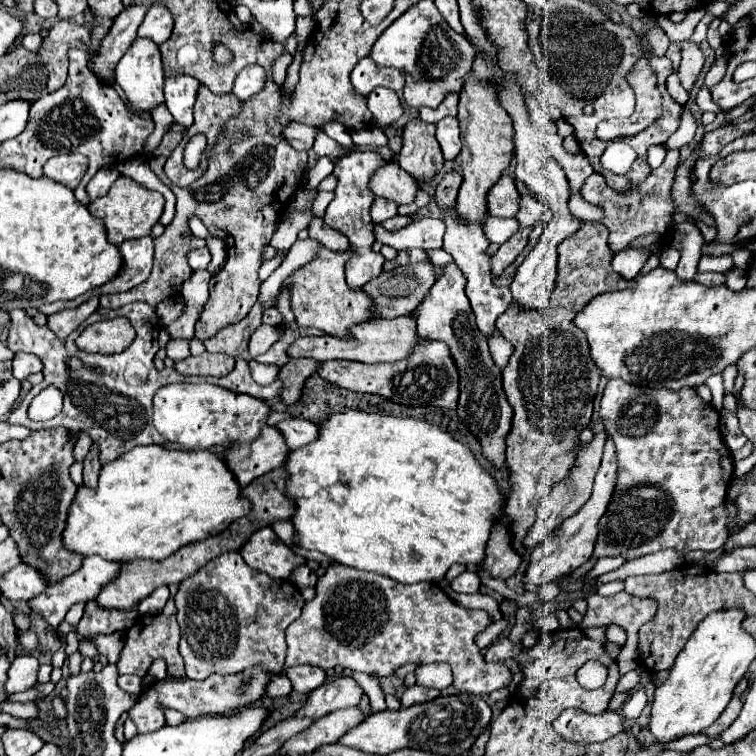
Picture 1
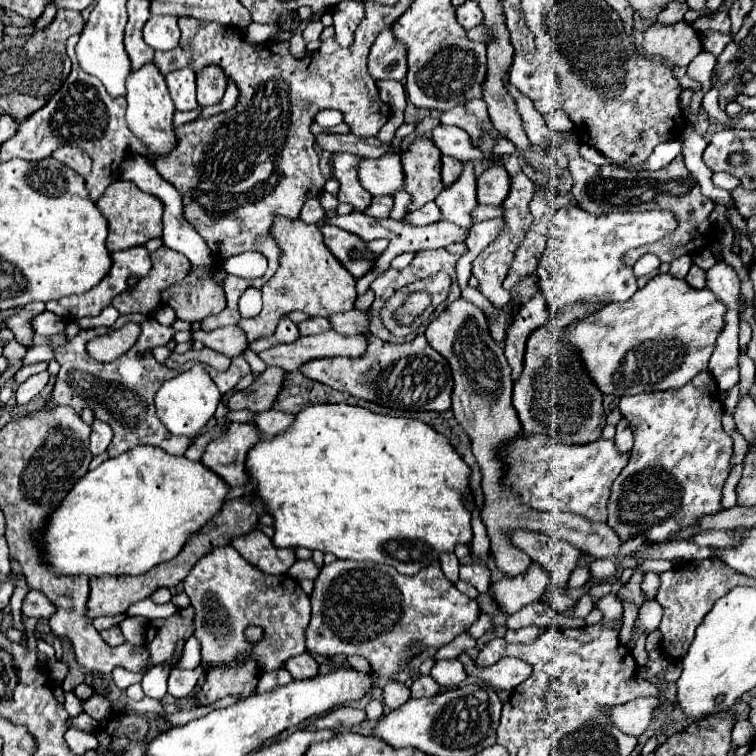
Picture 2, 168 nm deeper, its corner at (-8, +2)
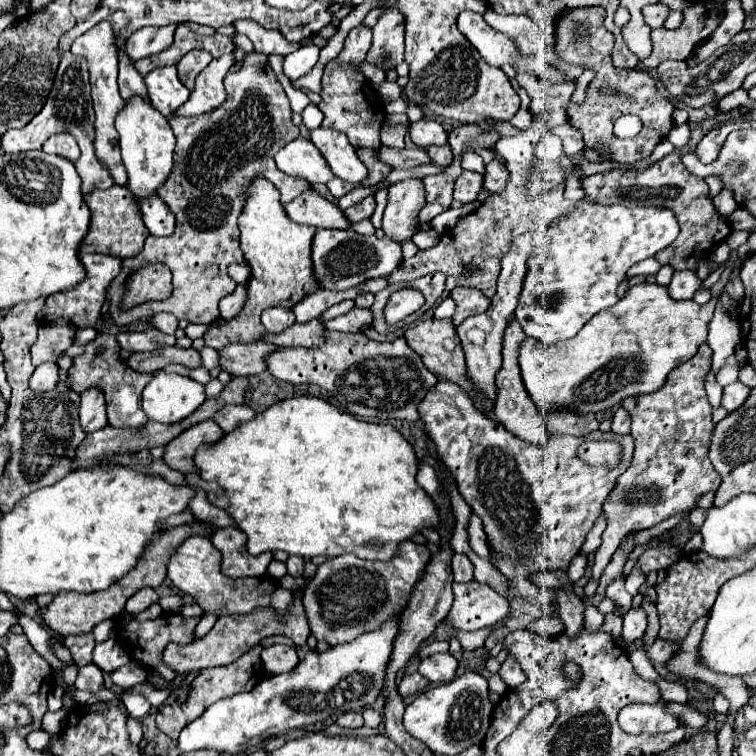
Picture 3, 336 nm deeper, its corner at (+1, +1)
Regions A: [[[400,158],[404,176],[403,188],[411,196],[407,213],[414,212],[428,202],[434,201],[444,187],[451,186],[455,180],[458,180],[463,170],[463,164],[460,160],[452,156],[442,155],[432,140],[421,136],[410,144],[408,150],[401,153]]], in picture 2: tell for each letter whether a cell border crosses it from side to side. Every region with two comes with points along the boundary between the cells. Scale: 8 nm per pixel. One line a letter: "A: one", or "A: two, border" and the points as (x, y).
A: two, border (442, 155), (440, 158), (440, 178), (444, 186)

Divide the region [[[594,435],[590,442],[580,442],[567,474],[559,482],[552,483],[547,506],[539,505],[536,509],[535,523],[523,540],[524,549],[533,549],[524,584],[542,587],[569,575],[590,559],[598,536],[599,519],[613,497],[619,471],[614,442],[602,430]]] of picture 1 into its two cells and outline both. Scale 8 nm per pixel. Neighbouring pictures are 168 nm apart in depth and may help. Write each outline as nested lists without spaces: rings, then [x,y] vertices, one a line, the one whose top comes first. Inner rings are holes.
[[[602,430],[595,432],[594,435],[593,440],[590,442],[580,442],[578,447],[576,447],[574,462],[567,474],[559,482],[552,483],[549,496],[547,496],[547,506],[539,505],[536,509],[535,523],[528,529],[527,536],[523,540],[524,549],[531,549],[538,544],[542,544],[563,520],[570,518],[589,500],[595,475],[601,465],[605,441],[608,438],[607,433]]]
[[[609,438],[605,441],[602,454],[601,465],[595,475],[592,487],[592,493],[589,500],[575,512],[570,518],[567,518],[553,530],[551,536],[547,537],[542,544],[534,546],[531,552],[527,570],[523,578],[524,584],[532,584],[542,587],[557,578],[569,575],[576,568],[579,568],[584,562],[588,562],[594,550],[598,536],[598,523],[603,514],[607,511],[610,499],[613,497],[615,485],[618,477],[617,452],[614,442]]]

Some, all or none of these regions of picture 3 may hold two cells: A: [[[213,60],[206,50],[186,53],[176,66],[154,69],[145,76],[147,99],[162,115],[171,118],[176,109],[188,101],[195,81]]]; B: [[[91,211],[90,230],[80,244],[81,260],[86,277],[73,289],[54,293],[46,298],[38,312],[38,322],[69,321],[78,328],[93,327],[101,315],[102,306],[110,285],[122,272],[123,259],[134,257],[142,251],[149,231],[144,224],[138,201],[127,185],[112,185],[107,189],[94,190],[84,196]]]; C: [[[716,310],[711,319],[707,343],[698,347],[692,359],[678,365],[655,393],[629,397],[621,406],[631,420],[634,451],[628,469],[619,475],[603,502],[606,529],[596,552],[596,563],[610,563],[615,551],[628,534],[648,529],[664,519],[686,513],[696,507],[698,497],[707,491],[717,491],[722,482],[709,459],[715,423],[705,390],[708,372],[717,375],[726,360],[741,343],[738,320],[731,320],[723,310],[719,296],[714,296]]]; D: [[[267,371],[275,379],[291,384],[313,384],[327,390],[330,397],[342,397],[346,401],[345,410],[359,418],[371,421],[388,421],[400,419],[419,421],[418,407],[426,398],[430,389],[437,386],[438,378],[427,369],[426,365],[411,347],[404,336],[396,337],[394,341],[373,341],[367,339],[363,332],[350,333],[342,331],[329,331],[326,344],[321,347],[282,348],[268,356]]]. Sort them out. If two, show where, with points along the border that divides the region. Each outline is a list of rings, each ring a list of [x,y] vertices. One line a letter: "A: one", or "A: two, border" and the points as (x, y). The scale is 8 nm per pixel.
A: two, border (176, 66), (178, 79), (190, 92)
B: two, border (81, 254), (98, 252), (118, 256), (122, 260)
C: two, border (707, 343), (712, 351), (711, 371)
D: one

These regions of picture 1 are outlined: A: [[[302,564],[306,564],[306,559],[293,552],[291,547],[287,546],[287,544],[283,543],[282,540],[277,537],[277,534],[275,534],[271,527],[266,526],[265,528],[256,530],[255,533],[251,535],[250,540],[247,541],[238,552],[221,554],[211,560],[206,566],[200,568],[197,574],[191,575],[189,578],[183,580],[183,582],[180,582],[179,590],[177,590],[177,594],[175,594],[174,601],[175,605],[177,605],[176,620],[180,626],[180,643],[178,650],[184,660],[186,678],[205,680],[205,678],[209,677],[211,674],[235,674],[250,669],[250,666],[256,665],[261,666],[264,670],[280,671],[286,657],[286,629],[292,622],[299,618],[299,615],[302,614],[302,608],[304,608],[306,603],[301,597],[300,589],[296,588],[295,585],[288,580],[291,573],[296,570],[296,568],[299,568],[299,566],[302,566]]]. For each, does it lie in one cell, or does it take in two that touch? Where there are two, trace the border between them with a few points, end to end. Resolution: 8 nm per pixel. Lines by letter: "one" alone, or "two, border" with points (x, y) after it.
A: two, border (238, 551), (242, 559), (250, 567), (275, 578), (287, 579)

